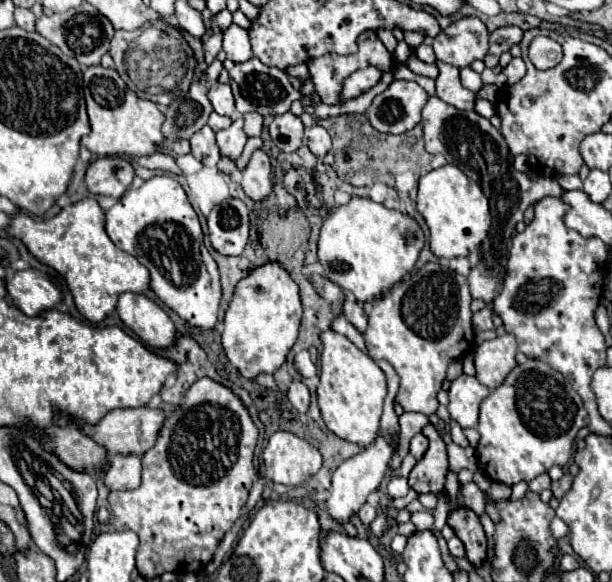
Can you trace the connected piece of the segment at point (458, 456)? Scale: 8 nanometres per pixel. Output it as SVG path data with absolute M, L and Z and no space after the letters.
M456 443L448 445L448 461L450 461L450 469L452 471L460 471L460 469L478 470L478 459L476 449L468 446L466 449L458 447Z

